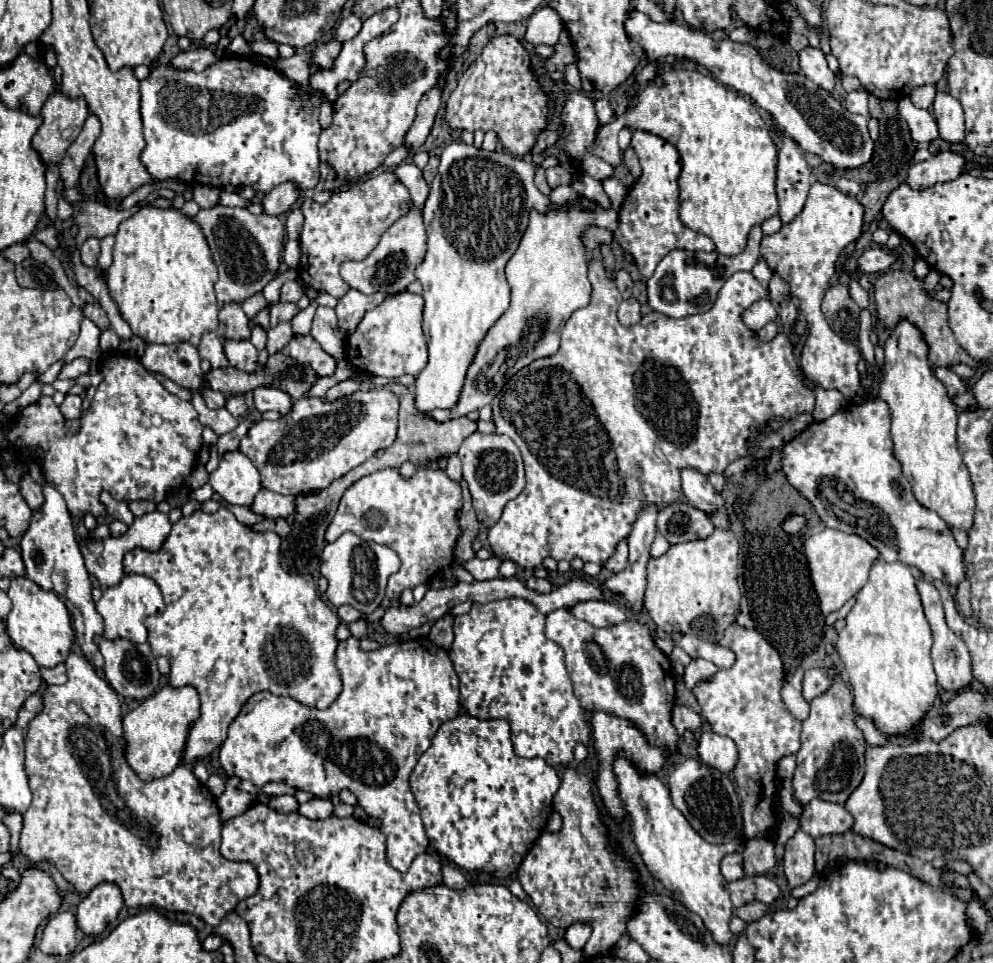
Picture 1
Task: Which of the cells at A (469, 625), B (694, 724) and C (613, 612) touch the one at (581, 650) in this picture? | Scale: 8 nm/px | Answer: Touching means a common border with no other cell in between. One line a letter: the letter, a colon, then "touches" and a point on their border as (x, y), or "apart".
A: touches (565, 665)
B: touches (673, 724)
C: touches (591, 623)

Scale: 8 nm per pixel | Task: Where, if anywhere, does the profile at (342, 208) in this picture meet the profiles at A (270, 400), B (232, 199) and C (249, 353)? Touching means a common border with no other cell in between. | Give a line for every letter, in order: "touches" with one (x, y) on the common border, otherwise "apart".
A: apart
B: apart
C: apart

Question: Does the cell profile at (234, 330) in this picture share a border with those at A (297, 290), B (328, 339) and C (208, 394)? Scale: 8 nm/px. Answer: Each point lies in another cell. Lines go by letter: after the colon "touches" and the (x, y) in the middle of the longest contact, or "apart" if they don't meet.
A: apart
B: apart
C: apart

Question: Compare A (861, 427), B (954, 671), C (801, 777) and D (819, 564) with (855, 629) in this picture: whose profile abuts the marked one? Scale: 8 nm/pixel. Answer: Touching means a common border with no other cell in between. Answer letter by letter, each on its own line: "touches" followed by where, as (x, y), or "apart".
A: touches (895, 561)
B: touches (931, 635)
C: touches (851, 690)
D: touches (868, 576)

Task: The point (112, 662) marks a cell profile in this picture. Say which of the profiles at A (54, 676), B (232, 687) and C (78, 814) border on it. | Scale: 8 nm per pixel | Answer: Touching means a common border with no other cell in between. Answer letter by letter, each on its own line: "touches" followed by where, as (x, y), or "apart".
A: apart
B: touches (151, 650)
C: touches (111, 686)

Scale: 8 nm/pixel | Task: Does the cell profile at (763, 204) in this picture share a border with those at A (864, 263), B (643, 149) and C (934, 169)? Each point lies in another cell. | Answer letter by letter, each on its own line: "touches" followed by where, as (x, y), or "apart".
A: apart
B: touches (677, 184)
C: apart

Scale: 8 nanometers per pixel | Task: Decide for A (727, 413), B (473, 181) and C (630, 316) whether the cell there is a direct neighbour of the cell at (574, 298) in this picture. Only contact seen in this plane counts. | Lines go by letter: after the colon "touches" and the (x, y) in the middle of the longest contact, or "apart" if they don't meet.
A: touches (560, 333)
B: touches (501, 314)
C: apart

